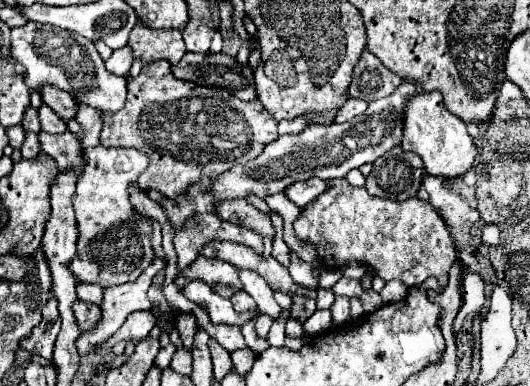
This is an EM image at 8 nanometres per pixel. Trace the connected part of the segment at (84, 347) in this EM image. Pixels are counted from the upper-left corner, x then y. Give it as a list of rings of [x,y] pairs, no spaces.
[[[154,258],[150,266],[138,276],[138,280],[122,284],[122,286],[110,286],[104,290],[102,298],[102,320],[98,322],[98,328],[94,332],[82,332],[78,336],[78,354],[86,356],[94,344],[100,344],[108,340],[128,318],[128,314],[136,310],[150,310],[150,300],[146,296],[150,288],[152,276],[166,266],[164,260]]]

